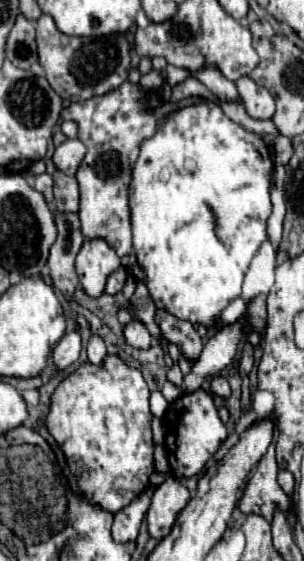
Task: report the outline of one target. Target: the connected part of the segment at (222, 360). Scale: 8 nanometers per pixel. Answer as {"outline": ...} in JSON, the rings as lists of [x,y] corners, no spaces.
{"outline":[[[239,319],[237,323],[223,327],[221,331],[217,331],[209,341],[207,347],[203,347],[203,353],[193,361],[189,375],[185,375],[181,389],[187,391],[195,391],[201,387],[201,383],[207,377],[213,377],[217,373],[221,373],[235,357],[237,345],[241,341],[241,333],[243,333],[243,323],[245,319]]]}

